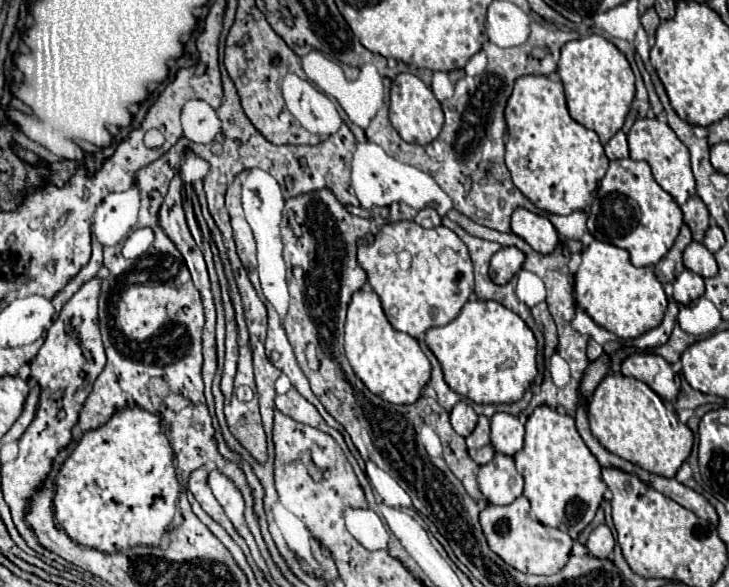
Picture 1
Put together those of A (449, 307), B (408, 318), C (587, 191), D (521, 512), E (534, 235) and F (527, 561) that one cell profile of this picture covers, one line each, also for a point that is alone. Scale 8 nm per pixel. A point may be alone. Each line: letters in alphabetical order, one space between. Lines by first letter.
A B
C
D F
E

